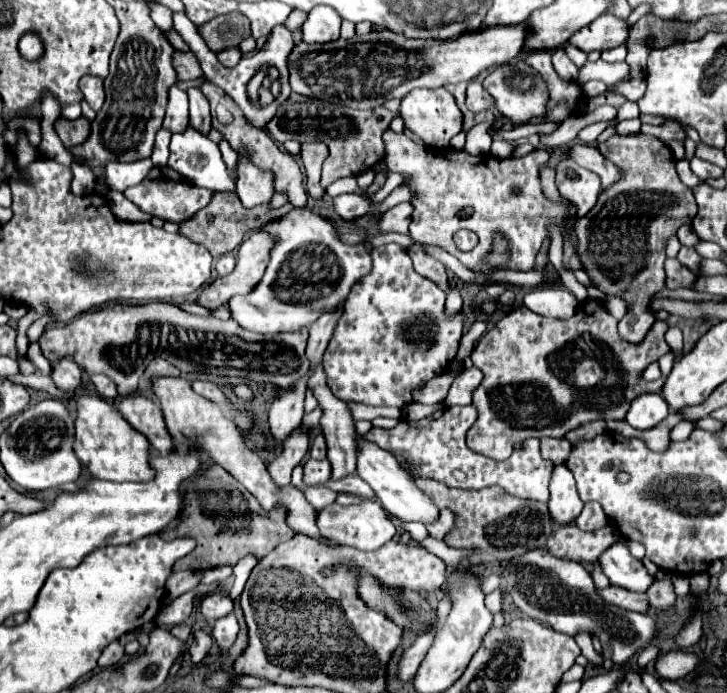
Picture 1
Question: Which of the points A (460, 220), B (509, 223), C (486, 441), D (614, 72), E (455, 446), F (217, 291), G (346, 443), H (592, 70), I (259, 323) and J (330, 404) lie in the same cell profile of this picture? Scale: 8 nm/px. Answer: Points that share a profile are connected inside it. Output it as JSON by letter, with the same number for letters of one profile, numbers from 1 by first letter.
{"A":1,"B":1,"C":2,"D":3,"E":4,"F":5,"G":6,"H":3,"I":7,"J":6}

